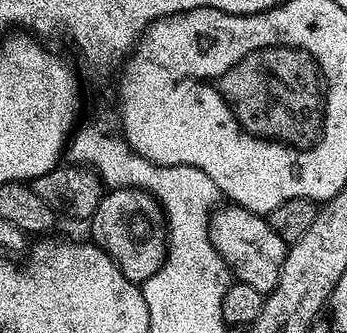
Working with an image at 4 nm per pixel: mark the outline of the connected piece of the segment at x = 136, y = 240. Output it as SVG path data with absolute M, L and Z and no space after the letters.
M112 188L104 191L101 202L97 210L89 221L91 227L92 241L98 242L104 252L108 252L113 258L113 262L134 284L142 286L167 260L167 216L163 213L163 208L159 201L143 188Z

